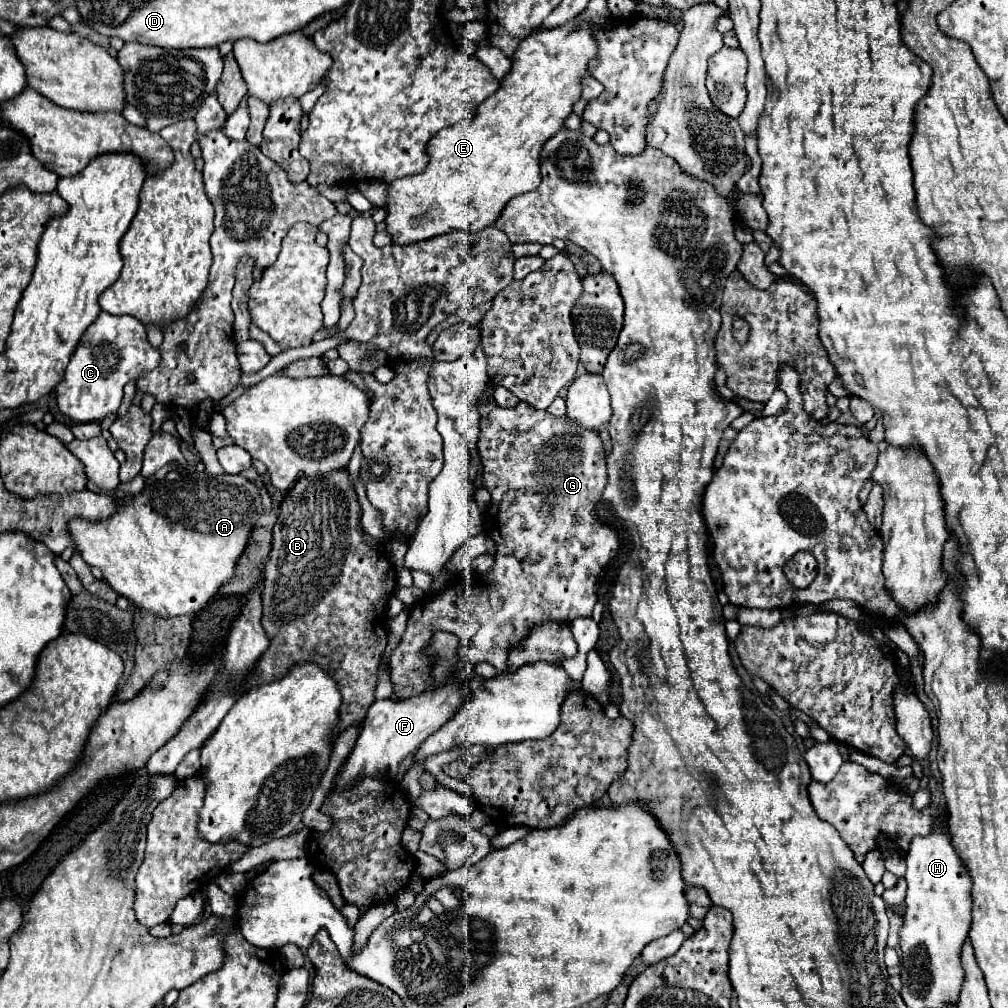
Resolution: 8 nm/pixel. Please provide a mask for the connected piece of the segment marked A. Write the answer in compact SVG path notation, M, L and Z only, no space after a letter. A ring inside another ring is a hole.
M170 471L164 479L146 483L142 493L134 495L134 501L128 507L118 507L110 519L70 521L70 533L82 559L88 565L98 567L106 583L116 589L118 595L158 617L178 617L200 613L214 601L220 587L230 583L236 575L236 563L246 551L256 519L262 513L264 507L258 487L242 475L210 475L208 471L182 475Z

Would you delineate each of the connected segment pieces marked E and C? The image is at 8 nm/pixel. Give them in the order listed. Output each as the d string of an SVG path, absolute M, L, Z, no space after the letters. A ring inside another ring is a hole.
M580 17L554 29L534 31L532 35L522 39L516 57L512 57L512 71L500 83L496 95L480 103L470 123L456 123L440 131L432 139L432 143L428 143L430 163L422 171L422 175L398 179L396 183L388 185L386 225L392 241L410 245L436 235L444 235L454 229L476 233L488 225L494 225L512 197L534 191L542 181L542 147L552 135L560 131L560 127L564 127L564 121L572 115L572 105L582 95L582 79L590 75L588 65L592 59L596 59L596 55L598 45L594 35L594 21L584 21Z
M102 311L96 317L96 321L88 327L88 331L84 333L82 345L72 355L72 359L70 359L70 363L66 367L66 375L64 375L62 383L56 387L58 409L72 423L100 423L104 417L118 411L118 407L120 407L120 403L124 399L124 385L128 381L136 381L140 375L156 369L158 365L160 365L160 351L154 349L148 343L146 329L138 319L132 319L128 315L116 317L116 315L110 315L110 313Z

